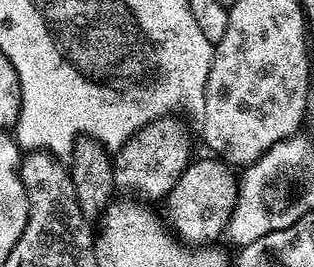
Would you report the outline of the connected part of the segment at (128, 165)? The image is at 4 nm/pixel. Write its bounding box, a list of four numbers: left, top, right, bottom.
[111,117,193,201]

